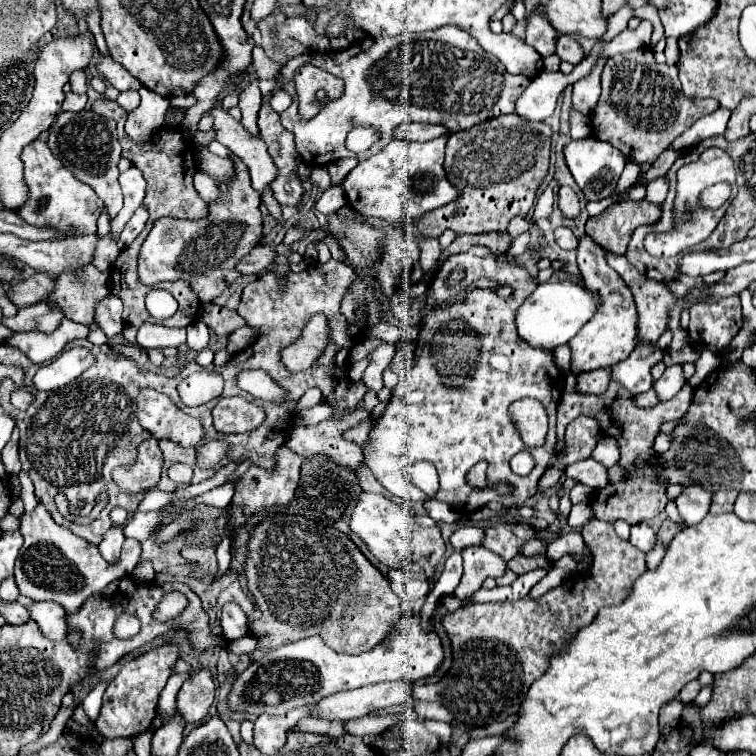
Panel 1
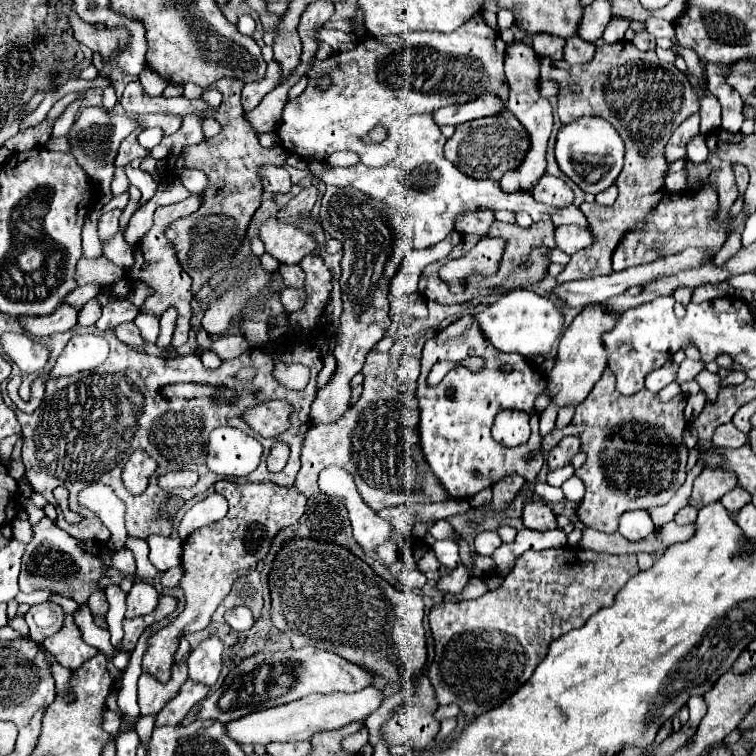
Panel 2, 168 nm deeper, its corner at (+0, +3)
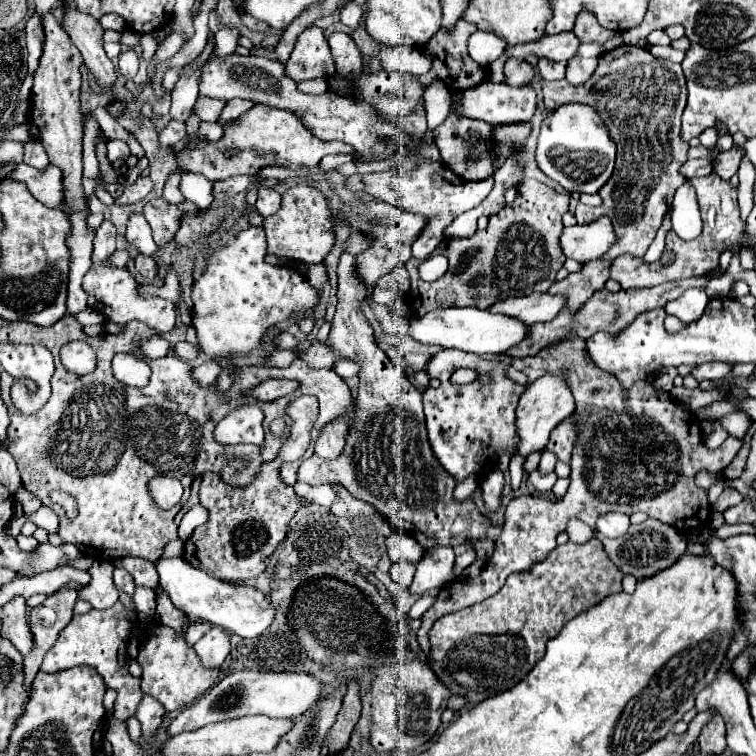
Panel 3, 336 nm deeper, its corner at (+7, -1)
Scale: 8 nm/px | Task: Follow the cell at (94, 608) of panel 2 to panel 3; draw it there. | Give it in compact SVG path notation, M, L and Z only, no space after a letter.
M116 602L106 611L90 611L86 615L74 615L72 621L60 631L60 637L54 643L54 647L46 653L40 669L46 673L56 673L76 665L94 667L104 677L106 685L118 693L114 703L114 717L126 721L130 715L136 713L136 707L142 699L140 677L132 677L128 671L126 647L130 639L130 623L132 623L132 611L124 609L120 602Z

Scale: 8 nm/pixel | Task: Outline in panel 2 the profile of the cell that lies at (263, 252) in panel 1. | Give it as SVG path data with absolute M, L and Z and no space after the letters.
M275 217L265 221L259 233L265 253L275 257L279 263L299 263L315 249L315 241L301 225L287 225Z

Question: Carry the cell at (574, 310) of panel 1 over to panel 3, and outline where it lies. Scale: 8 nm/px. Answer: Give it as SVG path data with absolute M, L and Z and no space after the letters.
M446 307L414 317L408 325L408 335L422 345L436 345L442 349L462 349L476 355L498 357L506 349L518 345L526 337L526 325L508 315L494 315L476 307Z

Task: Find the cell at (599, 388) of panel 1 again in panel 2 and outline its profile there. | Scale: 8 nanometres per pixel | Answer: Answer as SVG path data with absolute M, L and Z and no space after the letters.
M565 406L558 412L555 428L561 428L569 424L575 413L573 406Z

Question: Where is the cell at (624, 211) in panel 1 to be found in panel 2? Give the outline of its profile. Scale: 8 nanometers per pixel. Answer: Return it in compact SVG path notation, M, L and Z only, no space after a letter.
M705 187L697 193L665 193L665 199L657 203L657 209L649 211L641 229L627 231L613 251L613 269L623 271L627 267L643 265L665 255L675 255L687 247L703 247L709 251L719 251L727 237L727 227L713 221L717 213L717 191Z

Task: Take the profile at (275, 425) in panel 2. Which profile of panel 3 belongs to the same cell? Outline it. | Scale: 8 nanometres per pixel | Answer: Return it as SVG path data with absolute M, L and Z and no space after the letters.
M298 397L288 405L292 419L289 437L274 461L262 463L254 481L244 487L232 487L218 473L202 475L200 505L208 509L208 523L198 527L184 545L184 557L190 565L224 581L246 581L266 571L272 553L284 541L288 521L300 511L300 497L280 479L283 463L300 459L310 445L310 431L318 417L318 399Z

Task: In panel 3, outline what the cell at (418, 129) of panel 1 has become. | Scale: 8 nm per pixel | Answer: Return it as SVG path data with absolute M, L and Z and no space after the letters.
M486 81L486 83L478 85L474 91L472 89L464 91L464 97L462 97L460 107L458 107L458 113L470 115L474 119L482 119L482 121L486 121L490 125L530 121L532 115L534 115L534 111L536 111L536 91L534 91L532 83L520 85L520 87L512 87L508 83Z

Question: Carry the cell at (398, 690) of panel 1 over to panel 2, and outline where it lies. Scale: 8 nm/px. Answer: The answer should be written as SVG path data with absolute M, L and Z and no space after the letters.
M369 685L363 691L357 693L329 693L329 695L307 695L299 701L279 705L273 709L263 709L249 713L237 721L229 721L227 733L237 741L237 743L251 743L251 745L267 745L271 741L305 741L313 733L319 731L329 731L329 729L339 729L347 723L365 719L371 715L379 705L383 703L383 691L377 687Z

